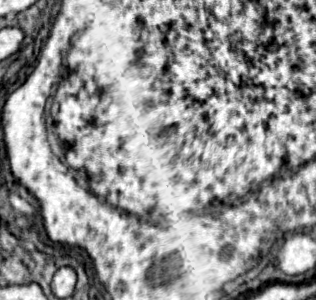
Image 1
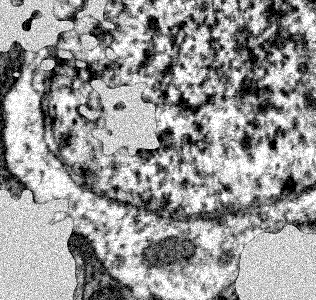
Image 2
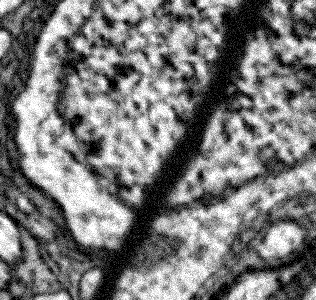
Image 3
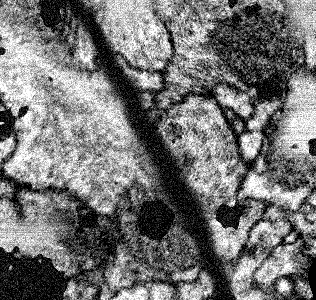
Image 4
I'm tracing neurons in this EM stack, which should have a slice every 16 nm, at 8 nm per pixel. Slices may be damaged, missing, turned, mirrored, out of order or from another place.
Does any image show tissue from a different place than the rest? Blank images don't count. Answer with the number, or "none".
4

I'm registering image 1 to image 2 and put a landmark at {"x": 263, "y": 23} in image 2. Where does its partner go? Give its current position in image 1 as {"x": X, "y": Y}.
{"x": 256, "y": 30}

